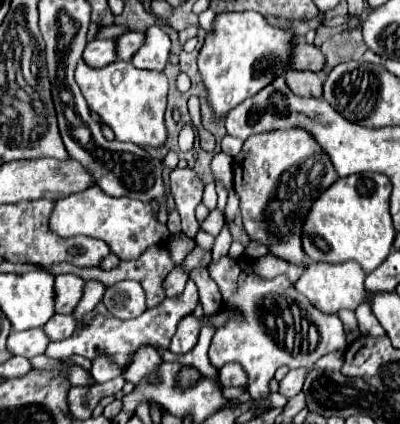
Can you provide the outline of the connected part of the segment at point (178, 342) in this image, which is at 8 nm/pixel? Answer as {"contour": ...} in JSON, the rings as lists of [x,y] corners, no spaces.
{"contour":[[[193,315],[183,317],[183,321],[177,327],[177,333],[171,339],[169,350],[179,355],[179,353],[187,353],[189,349],[193,349],[197,345],[201,327],[203,327],[203,321],[197,321]]]}

